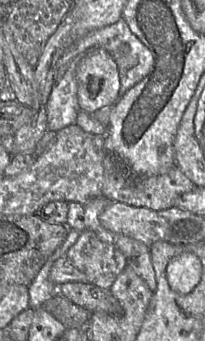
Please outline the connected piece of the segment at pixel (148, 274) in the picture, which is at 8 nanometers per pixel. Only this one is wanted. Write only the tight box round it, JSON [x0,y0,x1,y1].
[115,234,157,292]

